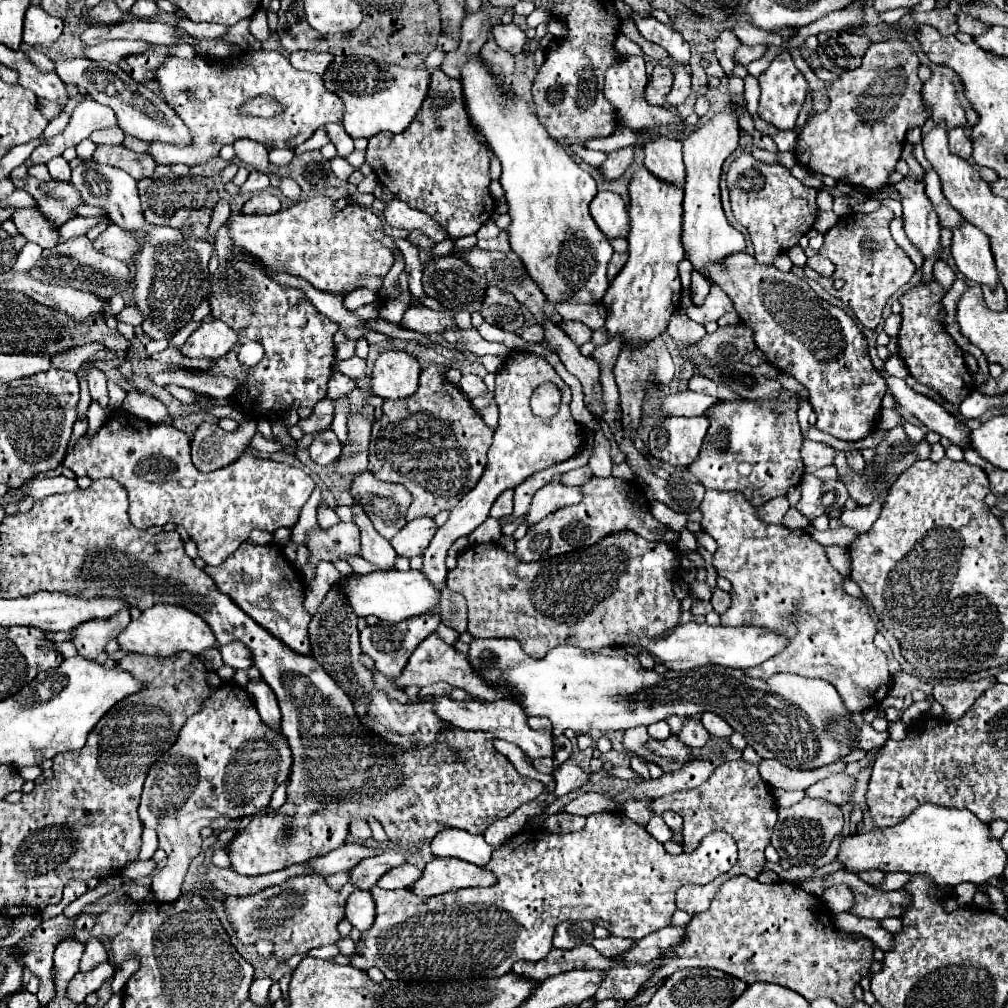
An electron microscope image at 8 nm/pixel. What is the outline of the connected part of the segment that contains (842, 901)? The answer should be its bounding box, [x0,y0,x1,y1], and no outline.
[822,885,854,915]

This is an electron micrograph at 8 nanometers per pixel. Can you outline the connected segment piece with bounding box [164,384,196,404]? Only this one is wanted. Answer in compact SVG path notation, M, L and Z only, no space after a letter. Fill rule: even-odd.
M167 384L164 386L170 393L183 404L196 402L196 395L193 391L177 386L175 384Z

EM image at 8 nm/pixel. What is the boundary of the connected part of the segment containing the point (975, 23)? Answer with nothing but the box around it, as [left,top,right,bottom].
[958,11,988,37]

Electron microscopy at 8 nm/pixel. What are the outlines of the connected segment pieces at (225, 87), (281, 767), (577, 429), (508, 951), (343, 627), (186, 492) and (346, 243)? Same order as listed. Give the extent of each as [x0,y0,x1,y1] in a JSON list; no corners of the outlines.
[[150,51,344,165],[140,683,292,903],[422,351,584,591],[350,811,738,981],[308,587,444,749],[64,409,314,565],[226,197,394,293]]

